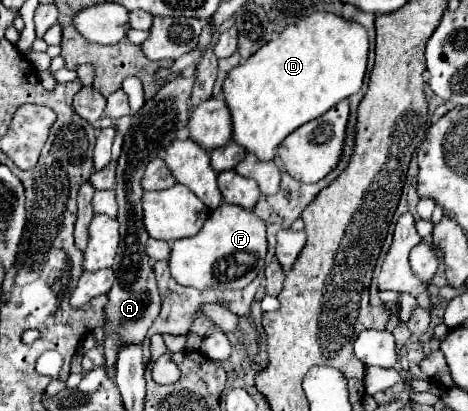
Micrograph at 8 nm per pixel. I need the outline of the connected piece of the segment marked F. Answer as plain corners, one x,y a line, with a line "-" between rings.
223,202
217,210
209,214
199,234
173,242
169,268
171,276
181,286
193,286
199,290
205,288
235,290
245,288
265,266
265,252
267,252
265,222
241,206

